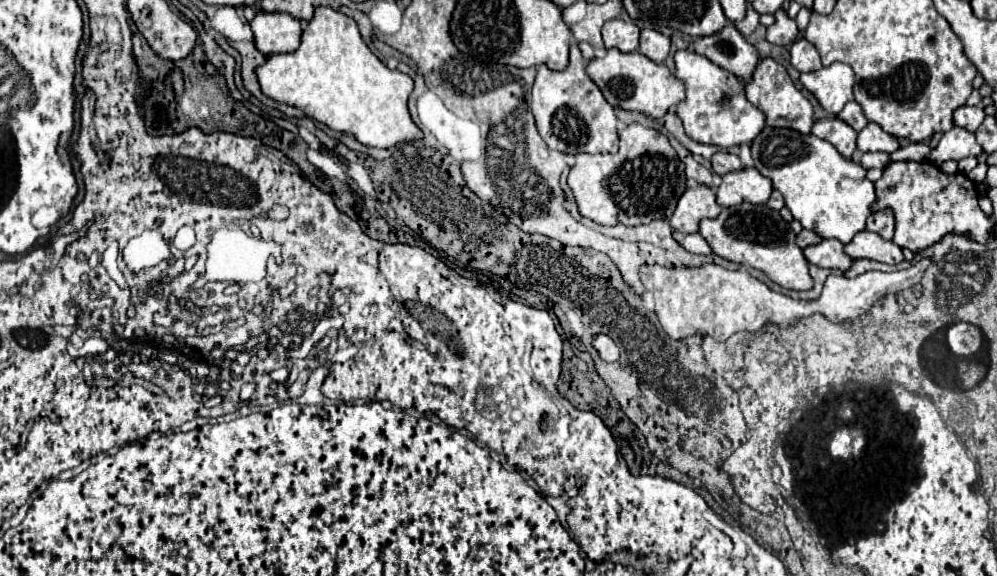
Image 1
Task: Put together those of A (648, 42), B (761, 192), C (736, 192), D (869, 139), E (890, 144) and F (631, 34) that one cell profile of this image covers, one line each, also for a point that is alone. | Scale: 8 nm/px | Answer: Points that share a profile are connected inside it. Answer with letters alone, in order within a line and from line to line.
A
B C
D E
F

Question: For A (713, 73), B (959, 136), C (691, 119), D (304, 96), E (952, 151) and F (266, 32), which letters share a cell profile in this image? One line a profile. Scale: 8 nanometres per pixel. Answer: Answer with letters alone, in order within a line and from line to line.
A C
B E
D
F

